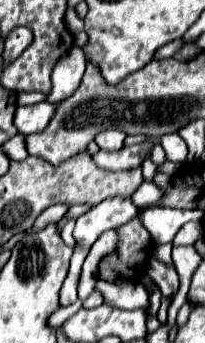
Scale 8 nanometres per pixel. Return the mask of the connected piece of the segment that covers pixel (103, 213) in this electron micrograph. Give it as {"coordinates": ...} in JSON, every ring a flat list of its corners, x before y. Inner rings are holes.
{"coordinates":[[113,196,113,198,105,198,101,204,93,206,91,212,77,218,77,224,73,230,75,246,73,246,71,266,69,266,67,278,65,278,63,292,67,290,67,294,71,298,73,298,73,294,77,294,81,266,83,266,85,256,89,254,89,248,95,244,95,240,105,230,121,226,121,224,129,222,133,216,137,216,137,206,131,202,131,198]]}

